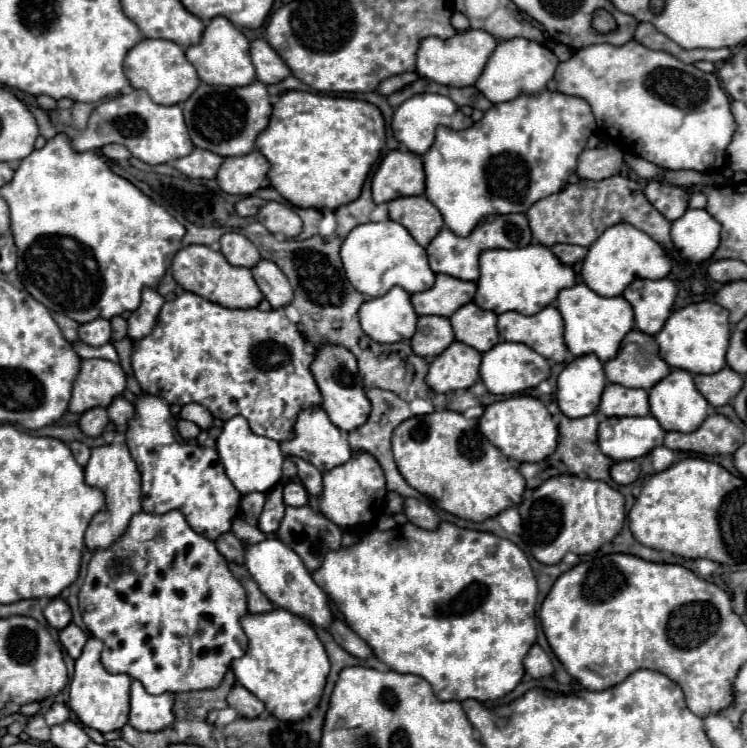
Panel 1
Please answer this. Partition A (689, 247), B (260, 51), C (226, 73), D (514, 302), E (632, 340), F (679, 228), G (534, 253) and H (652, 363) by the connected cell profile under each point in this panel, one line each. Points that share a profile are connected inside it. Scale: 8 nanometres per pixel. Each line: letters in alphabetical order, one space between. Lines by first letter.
A F
B
C
D G
E H

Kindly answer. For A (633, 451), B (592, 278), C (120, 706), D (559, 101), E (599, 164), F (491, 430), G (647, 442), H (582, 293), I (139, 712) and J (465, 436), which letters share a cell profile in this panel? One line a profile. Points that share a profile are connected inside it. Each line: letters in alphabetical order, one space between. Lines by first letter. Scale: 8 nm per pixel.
A G
B
C
D
E
F
H
I
J

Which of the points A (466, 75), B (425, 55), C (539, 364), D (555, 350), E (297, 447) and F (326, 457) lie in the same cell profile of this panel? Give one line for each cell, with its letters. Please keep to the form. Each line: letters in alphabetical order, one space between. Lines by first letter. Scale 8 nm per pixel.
A B
C
D
E F

